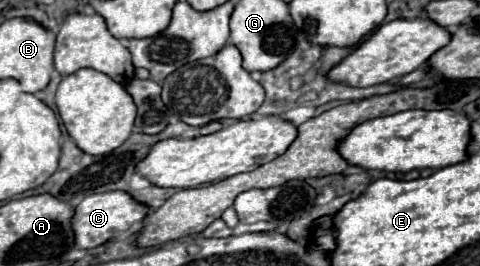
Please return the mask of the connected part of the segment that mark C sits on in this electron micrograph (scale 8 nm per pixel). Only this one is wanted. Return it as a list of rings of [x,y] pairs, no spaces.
[[[112,190],[106,194],[92,194],[90,198],[84,198],[76,206],[76,214],[72,218],[72,228],[76,232],[76,248],[90,250],[100,244],[106,244],[116,232],[124,232],[132,224],[142,222],[146,218],[146,214],[150,214],[150,206],[134,200],[124,190]]]

